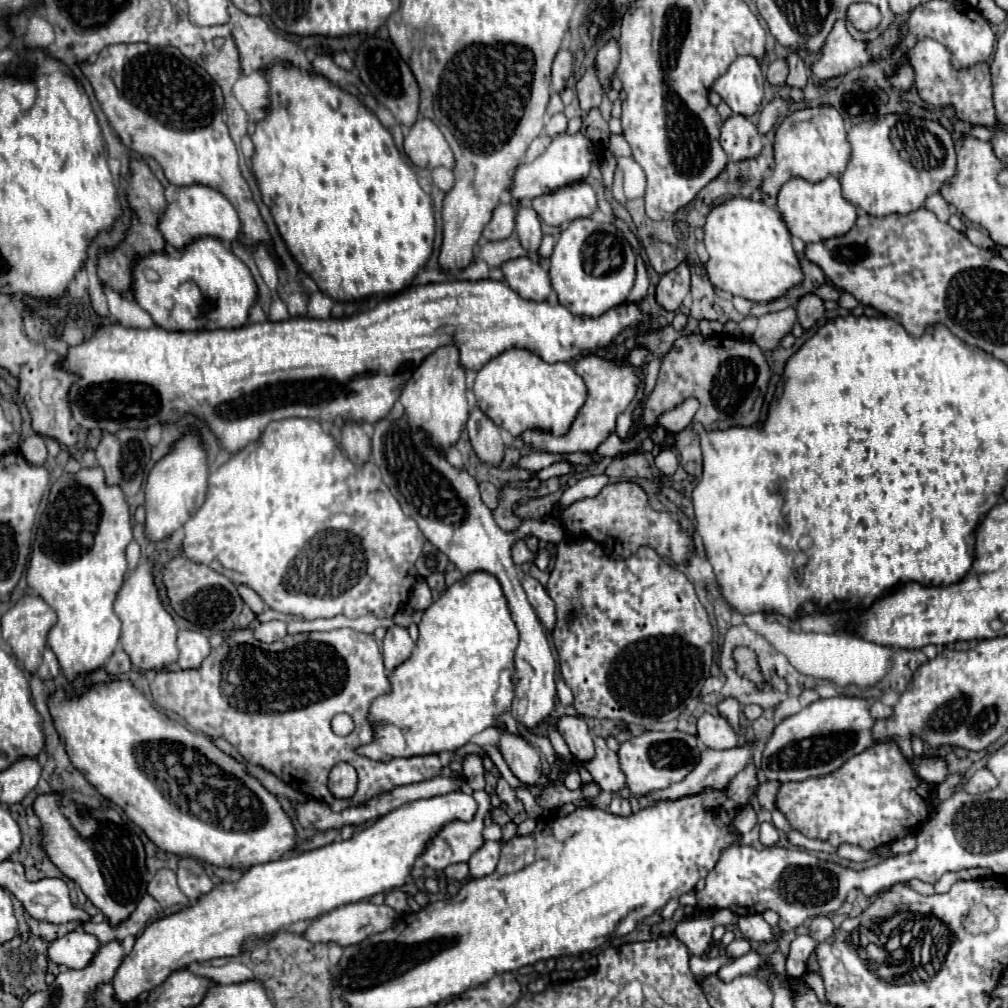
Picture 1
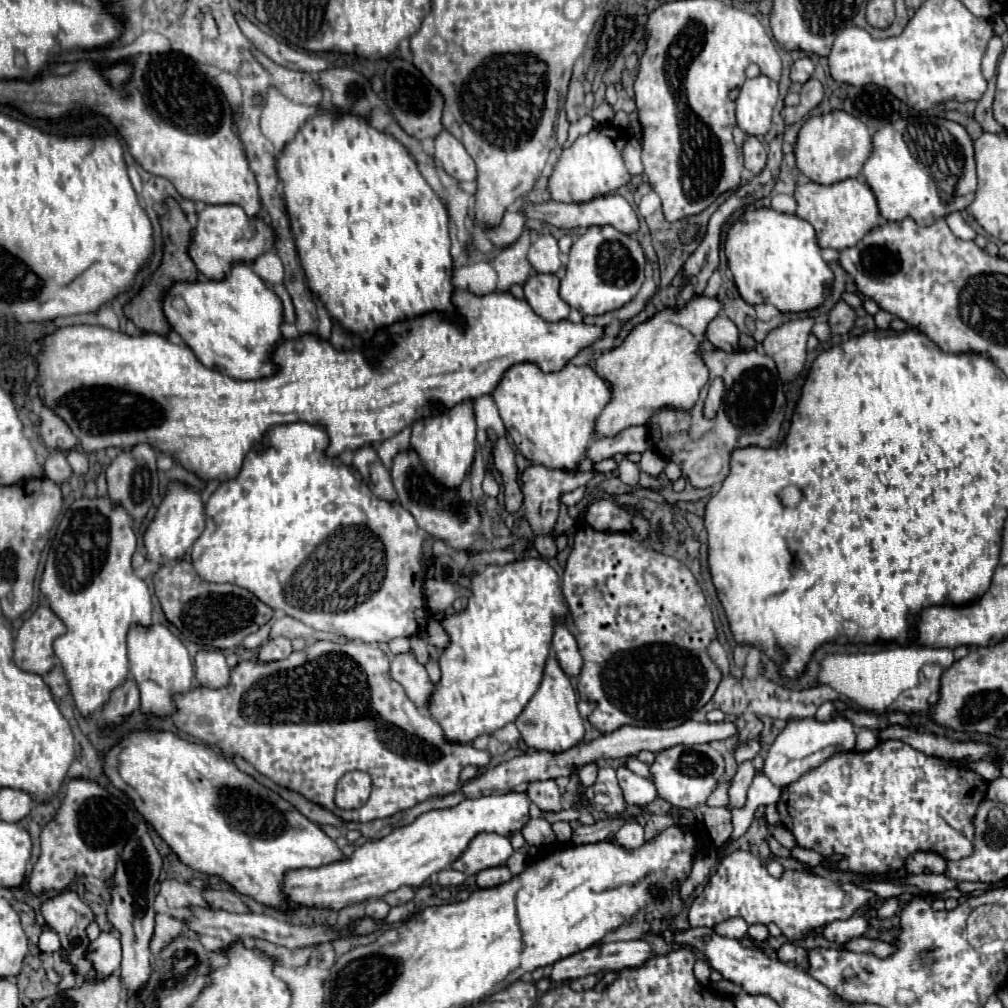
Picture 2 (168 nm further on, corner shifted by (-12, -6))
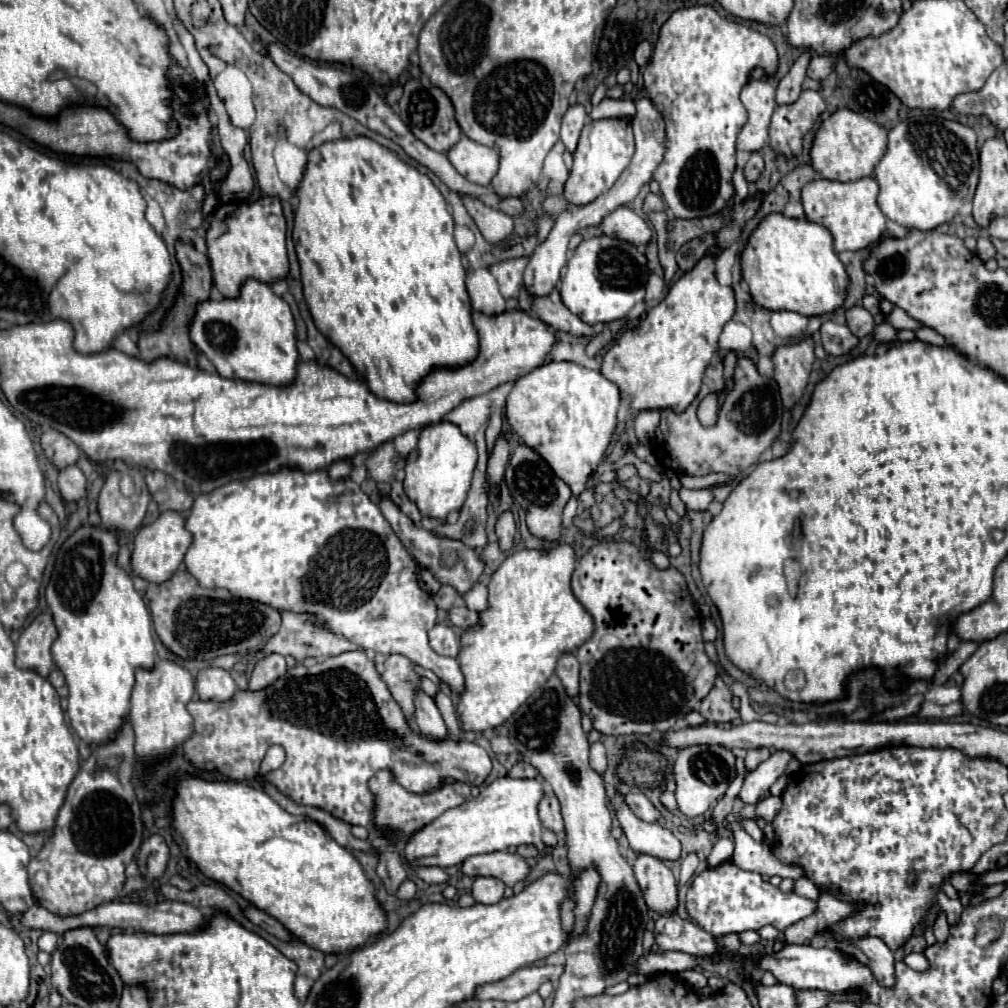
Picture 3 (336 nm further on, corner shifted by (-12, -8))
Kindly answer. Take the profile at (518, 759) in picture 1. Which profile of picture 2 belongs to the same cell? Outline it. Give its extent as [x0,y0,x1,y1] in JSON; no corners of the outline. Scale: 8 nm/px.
[528,779,562,811]

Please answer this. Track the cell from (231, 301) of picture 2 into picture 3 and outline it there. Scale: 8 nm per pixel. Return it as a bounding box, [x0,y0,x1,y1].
[190,279,300,387]

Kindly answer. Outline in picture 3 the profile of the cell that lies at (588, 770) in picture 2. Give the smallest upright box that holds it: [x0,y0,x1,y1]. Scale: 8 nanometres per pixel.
[590,741,606,773]

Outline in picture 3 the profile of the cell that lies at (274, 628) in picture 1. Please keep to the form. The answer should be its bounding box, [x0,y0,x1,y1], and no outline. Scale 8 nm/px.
[248,655,286,691]

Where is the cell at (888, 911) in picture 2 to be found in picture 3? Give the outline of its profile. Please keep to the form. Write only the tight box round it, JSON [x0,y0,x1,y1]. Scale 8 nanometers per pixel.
[812,931,896,987]

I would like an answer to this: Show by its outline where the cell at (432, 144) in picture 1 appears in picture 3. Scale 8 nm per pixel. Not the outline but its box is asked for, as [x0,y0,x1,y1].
[448,137,498,187]

